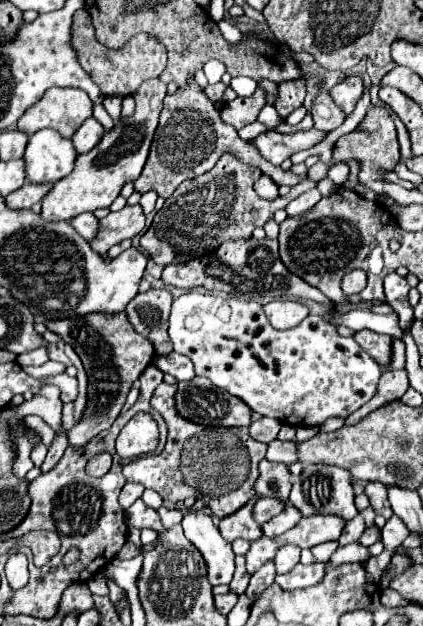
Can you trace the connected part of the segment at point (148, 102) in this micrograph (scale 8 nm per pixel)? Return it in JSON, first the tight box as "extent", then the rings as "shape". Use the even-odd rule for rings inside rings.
{"extent":[41,78,167,222],"shape":[[[157,78],[147,80],[133,94],[135,98],[135,114],[131,118],[119,120],[119,124],[107,132],[101,142],[87,154],[77,156],[75,168],[71,174],[53,184],[53,188],[43,198],[41,216],[49,222],[73,220],[77,214],[95,212],[97,208],[109,208],[111,202],[119,196],[121,188],[129,180],[137,180],[141,174],[149,146],[153,140],[153,132],[159,124],[159,112],[163,106],[163,98],[167,94],[167,86]]]}

